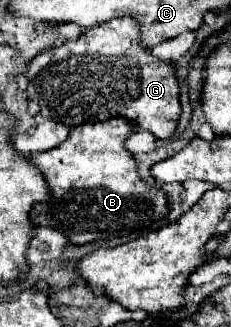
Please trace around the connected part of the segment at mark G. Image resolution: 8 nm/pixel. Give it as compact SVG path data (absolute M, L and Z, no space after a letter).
M128 16L92 26L78 40L74 42L68 40L60 46L54 46L38 54L32 60L26 78L30 78L26 96L40 104L40 114L44 118L52 118L70 126L86 122L104 122L112 116L122 116L134 122L138 130L148 130L156 138L166 140L174 134L182 112L176 68L170 62L152 56L150 50L146 50L140 44L140 32L136 32L136 20L128 20Z

